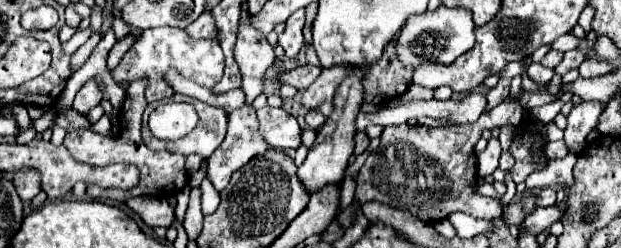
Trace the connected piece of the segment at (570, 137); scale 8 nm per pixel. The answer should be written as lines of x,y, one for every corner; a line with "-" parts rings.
582,102
568,114
568,128
564,130
564,142
570,154
580,154
586,144
588,132
598,126
598,118
604,112
604,102

